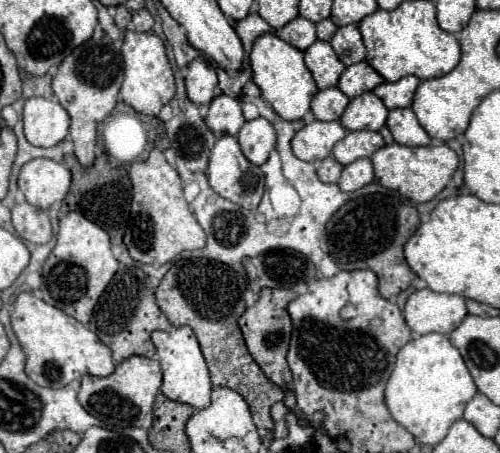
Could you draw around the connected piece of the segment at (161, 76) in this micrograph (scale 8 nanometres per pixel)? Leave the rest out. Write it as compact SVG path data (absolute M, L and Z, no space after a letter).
M126 32L122 44L122 60L124 60L124 82L120 88L122 100L132 106L140 114L156 116L164 104L168 104L176 92L174 74L170 62L166 58L164 42L154 32Z

